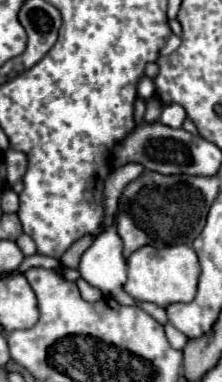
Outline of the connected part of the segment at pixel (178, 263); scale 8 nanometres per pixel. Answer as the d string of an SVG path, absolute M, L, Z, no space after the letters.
M143 245L133 251L127 259L129 277L123 289L137 301L151 301L161 307L179 301L191 301L195 297L197 279L199 279L199 259L189 245L173 245L157 249L153 245Z

